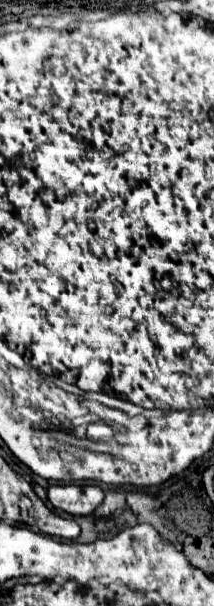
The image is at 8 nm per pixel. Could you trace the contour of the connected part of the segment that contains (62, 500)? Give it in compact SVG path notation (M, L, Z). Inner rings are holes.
M54 485L48 489L48 501L70 515L90 515L104 499L98 485Z

